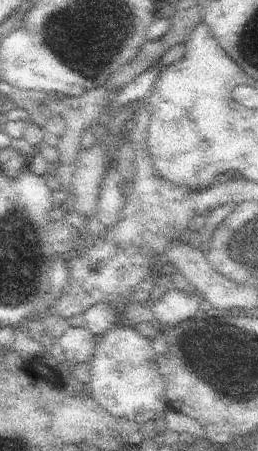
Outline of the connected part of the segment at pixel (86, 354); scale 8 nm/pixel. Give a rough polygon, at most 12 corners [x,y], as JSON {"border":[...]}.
{"border":[[66,328],[58,344],[72,364],[92,362],[98,338]]}

